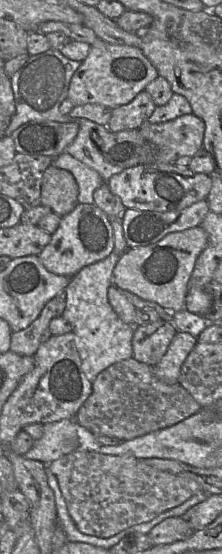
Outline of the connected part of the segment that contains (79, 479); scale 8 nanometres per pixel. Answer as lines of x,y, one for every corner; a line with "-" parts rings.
90,443
72,453
63,455
49,463
49,469
56,476
68,512
78,530
84,534
108,538
126,528
151,521
159,514
177,507
202,492
201,485
192,480
145,464
134,455
109,455
99,452
102,444

